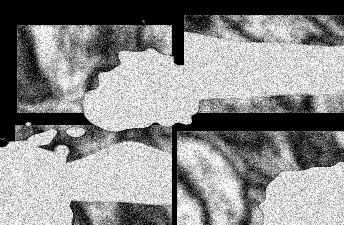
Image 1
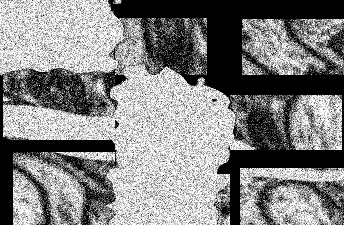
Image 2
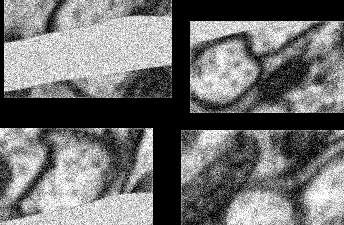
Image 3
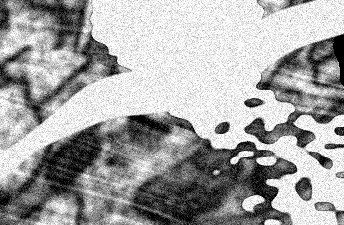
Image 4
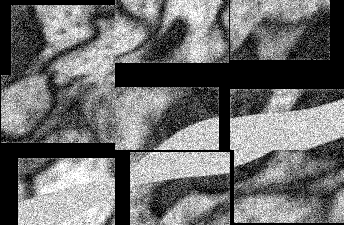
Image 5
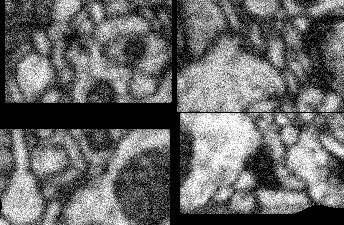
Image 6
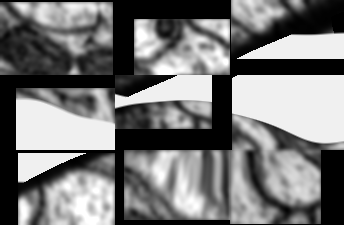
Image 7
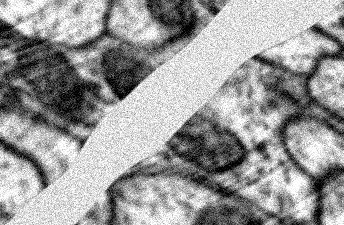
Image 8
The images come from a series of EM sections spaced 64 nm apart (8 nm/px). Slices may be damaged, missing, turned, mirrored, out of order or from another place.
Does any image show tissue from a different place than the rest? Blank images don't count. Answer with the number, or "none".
6

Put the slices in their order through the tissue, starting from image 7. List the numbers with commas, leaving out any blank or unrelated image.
7, 5, 1, 8, 2, 3, 4

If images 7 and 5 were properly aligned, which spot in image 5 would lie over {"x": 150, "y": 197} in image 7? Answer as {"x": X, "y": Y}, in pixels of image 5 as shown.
{"x": 208, "y": 218}

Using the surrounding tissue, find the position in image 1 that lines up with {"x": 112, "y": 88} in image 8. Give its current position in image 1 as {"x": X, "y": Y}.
{"x": 293, "y": 156}

